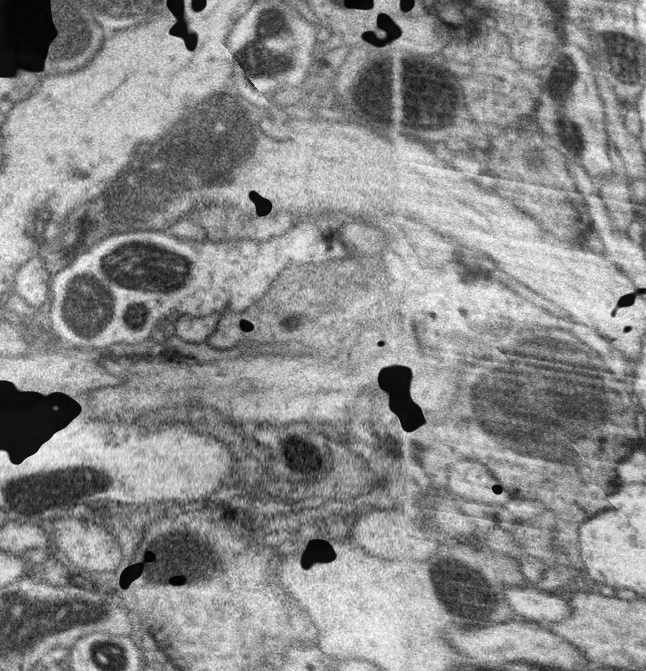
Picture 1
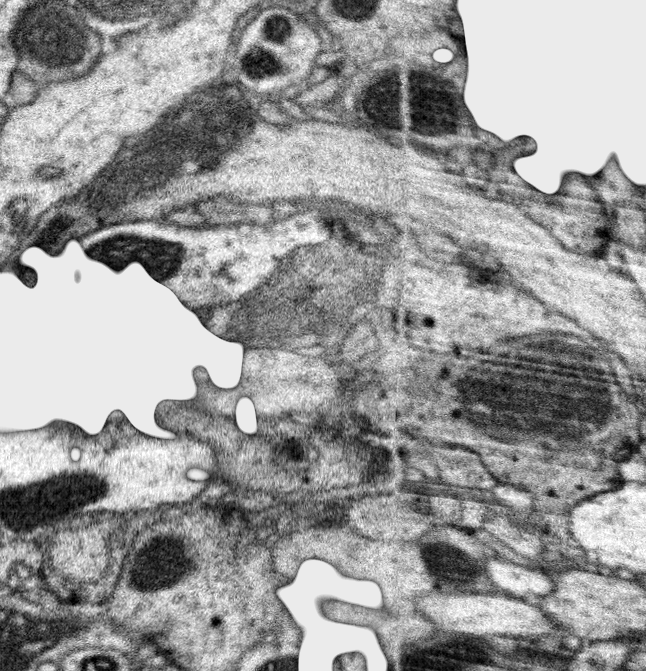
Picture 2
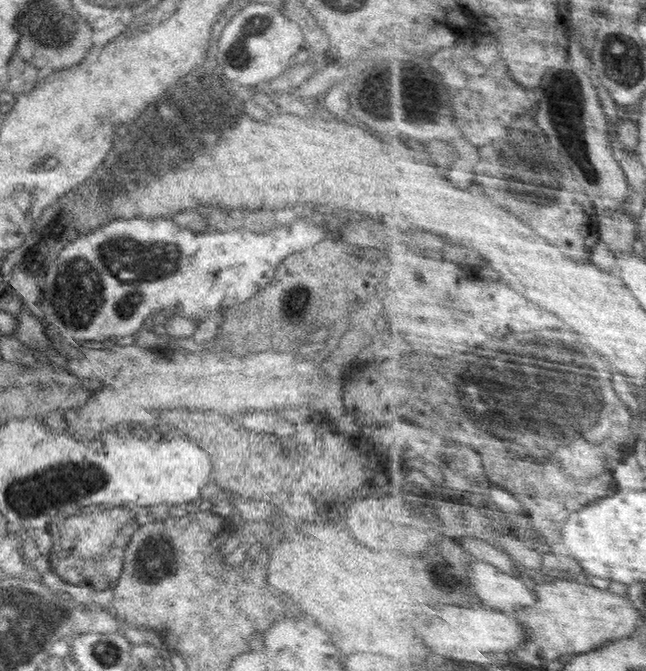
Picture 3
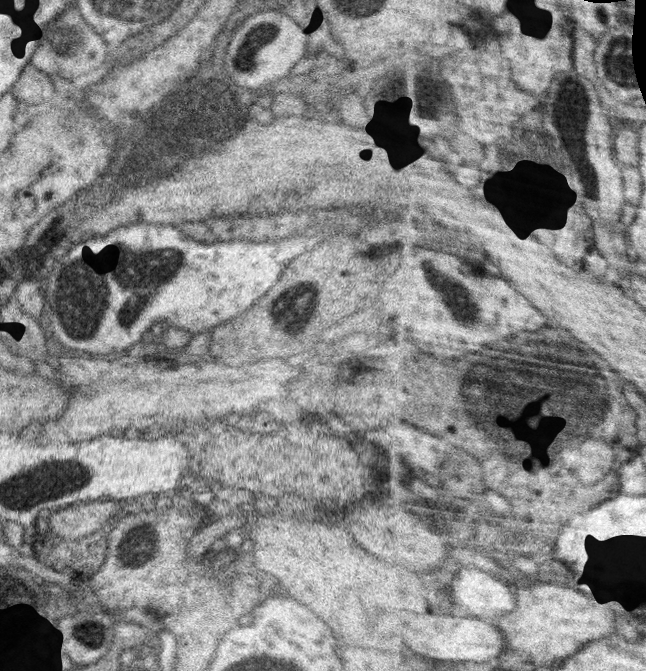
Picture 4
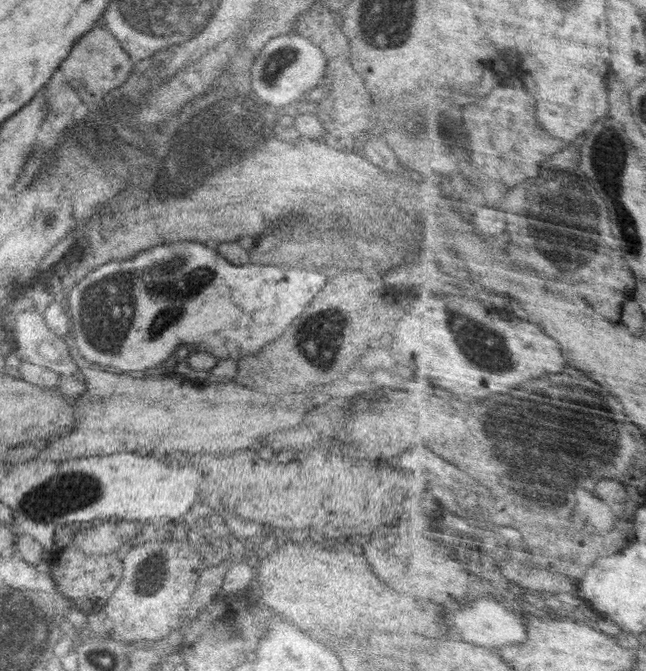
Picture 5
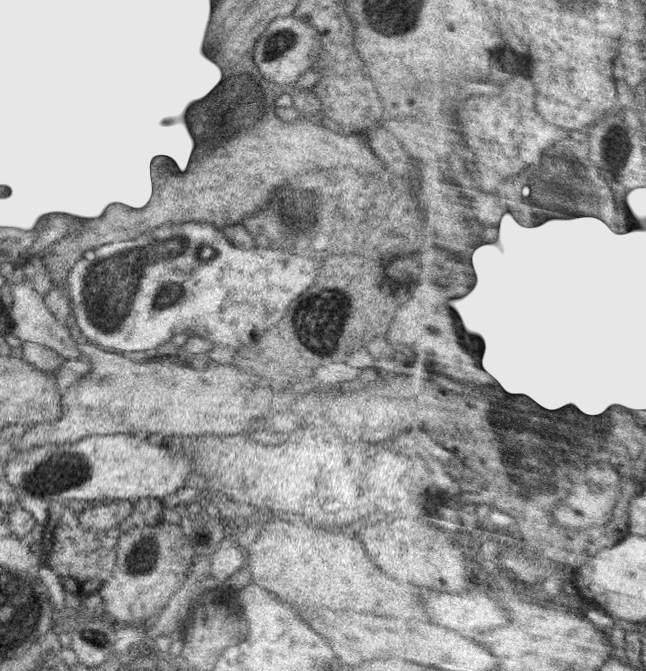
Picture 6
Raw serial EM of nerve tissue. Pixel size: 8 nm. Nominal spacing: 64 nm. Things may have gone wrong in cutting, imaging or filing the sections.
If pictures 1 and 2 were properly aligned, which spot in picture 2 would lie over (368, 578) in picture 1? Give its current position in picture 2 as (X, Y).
(361, 558)

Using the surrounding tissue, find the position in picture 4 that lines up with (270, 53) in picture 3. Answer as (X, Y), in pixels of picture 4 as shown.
(282, 59)

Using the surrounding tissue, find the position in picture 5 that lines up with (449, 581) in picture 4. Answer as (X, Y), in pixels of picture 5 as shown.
(465, 608)

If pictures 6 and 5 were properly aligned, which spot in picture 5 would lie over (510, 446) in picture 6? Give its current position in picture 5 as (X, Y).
(513, 459)

